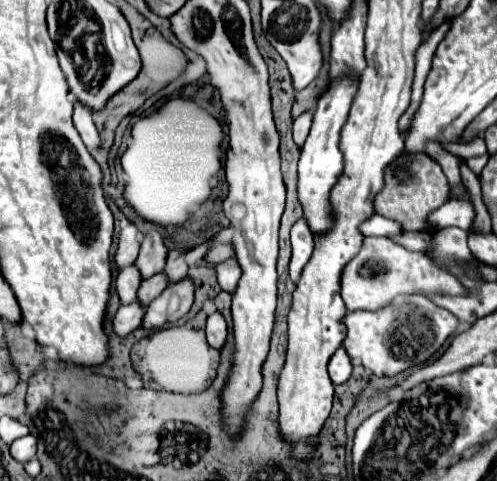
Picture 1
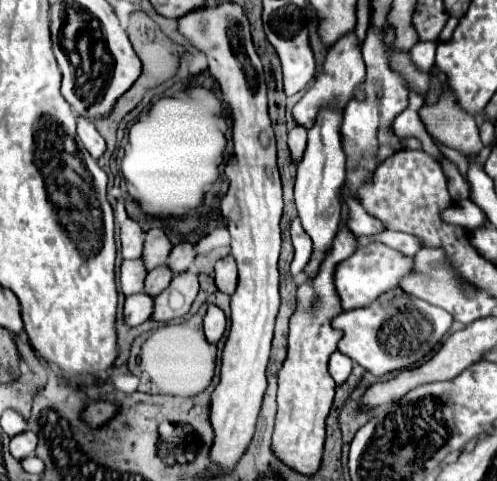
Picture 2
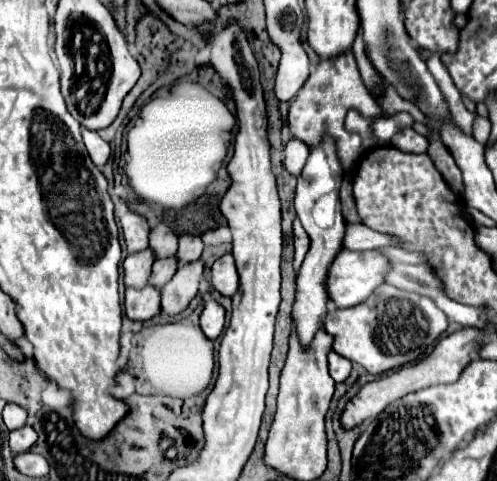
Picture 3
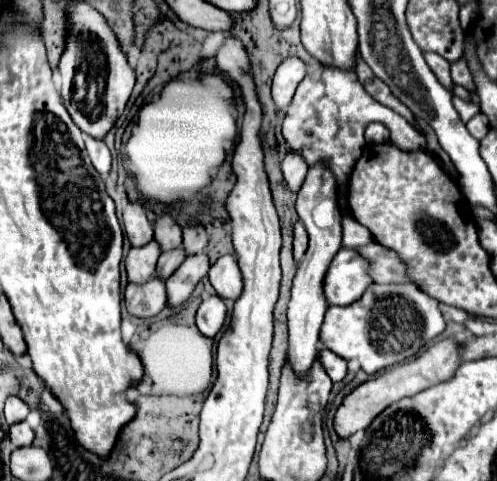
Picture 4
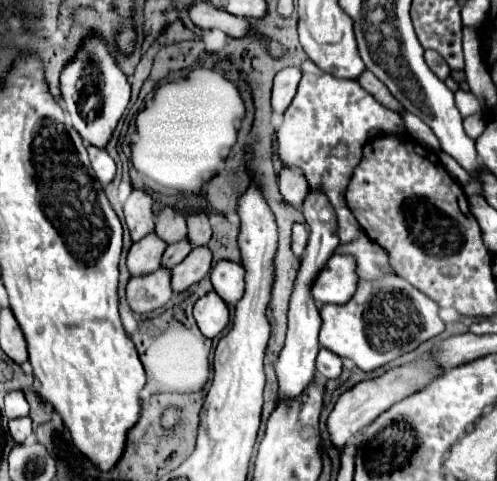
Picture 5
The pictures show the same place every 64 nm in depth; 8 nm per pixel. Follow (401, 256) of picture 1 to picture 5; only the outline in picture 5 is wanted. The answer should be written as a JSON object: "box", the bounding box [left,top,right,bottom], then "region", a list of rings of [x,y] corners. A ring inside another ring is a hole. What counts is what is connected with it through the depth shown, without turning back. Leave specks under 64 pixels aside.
{"box":[312,256,358,304],"region":[[[330,256],[328,264],[316,274],[312,282],[312,298],[320,304],[344,304],[356,290],[358,276],[354,272],[352,256]]]}

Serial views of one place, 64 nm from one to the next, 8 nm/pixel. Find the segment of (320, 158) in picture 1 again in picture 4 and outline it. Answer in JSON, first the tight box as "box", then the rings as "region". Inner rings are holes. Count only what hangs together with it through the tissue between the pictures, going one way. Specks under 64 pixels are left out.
{"box":[286,164,342,380],"region":[[[316,164],[314,168],[308,170],[306,182],[304,182],[302,190],[298,192],[296,212],[306,226],[310,242],[308,242],[308,250],[306,250],[302,262],[298,264],[294,284],[292,284],[292,298],[288,302],[286,362],[292,366],[294,376],[302,380],[308,374],[308,368],[314,364],[314,360],[322,348],[318,334],[320,334],[324,312],[328,308],[328,304],[324,300],[324,292],[322,292],[322,280],[324,280],[324,272],[328,270],[328,264],[332,262],[332,258],[336,256],[336,252],[342,246],[342,222],[340,222],[342,218],[340,218],[340,210],[338,210],[338,202],[336,202],[336,180],[326,166]]]}

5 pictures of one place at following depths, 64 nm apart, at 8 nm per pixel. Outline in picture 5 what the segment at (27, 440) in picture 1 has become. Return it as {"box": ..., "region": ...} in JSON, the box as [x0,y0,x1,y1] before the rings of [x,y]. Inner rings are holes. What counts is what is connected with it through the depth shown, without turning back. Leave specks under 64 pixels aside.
{"box":[8,416,32,444],"region":[[[22,416],[22,418],[10,420],[8,426],[10,426],[12,438],[14,438],[18,444],[22,444],[22,442],[30,436],[30,432],[32,432],[32,420],[30,420],[30,416]]]}

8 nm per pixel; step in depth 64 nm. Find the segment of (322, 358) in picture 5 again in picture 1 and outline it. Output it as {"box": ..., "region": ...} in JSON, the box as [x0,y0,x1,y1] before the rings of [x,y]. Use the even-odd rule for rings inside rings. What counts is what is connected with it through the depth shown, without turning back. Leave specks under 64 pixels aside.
{"box":[328,348,352,384],"region":[[[338,348],[334,352],[334,356],[330,358],[328,372],[330,372],[330,378],[332,378],[334,384],[344,384],[350,378],[350,374],[352,374],[352,362],[350,362],[348,354],[344,352],[344,348]]]}

